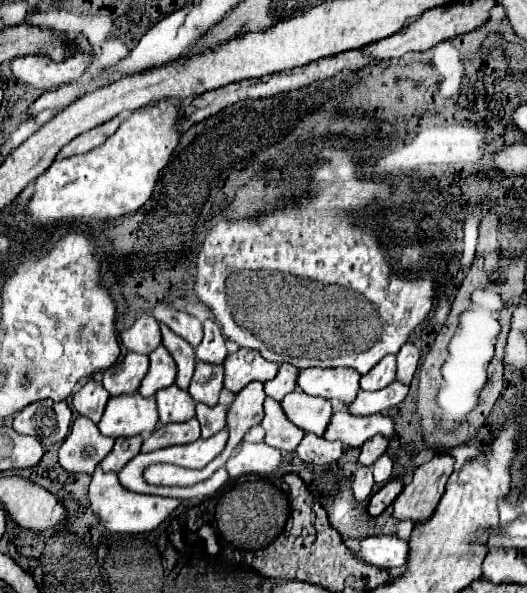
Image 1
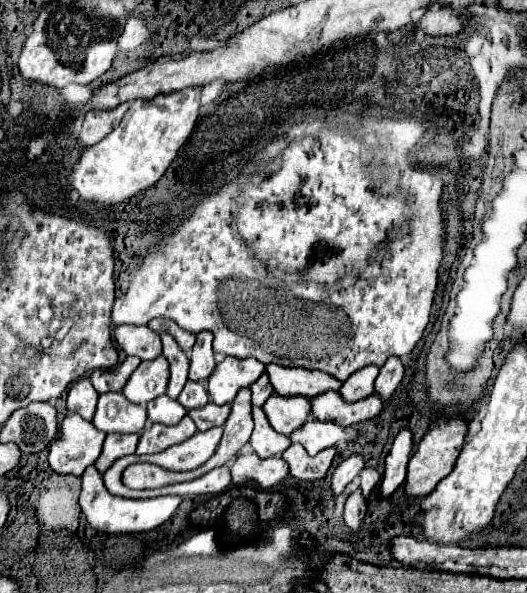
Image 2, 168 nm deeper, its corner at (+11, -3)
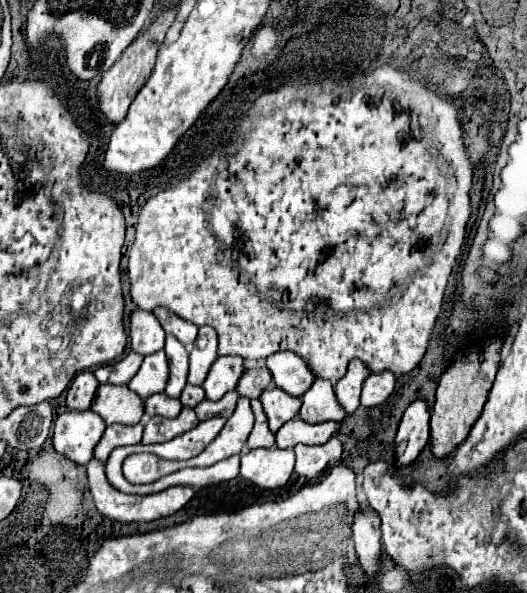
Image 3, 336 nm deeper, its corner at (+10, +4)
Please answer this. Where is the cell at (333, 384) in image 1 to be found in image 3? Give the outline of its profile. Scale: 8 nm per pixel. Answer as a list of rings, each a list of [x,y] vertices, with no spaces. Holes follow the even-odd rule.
[[[274,353],[266,359],[266,367],[272,373],[276,387],[290,393],[292,397],[302,397],[302,393],[308,391],[316,379],[308,363],[296,353]]]

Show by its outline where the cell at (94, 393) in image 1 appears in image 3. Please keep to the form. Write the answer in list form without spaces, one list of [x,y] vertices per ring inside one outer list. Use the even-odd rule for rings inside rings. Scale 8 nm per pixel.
[[[92,371],[78,373],[66,391],[66,405],[70,409],[78,409],[78,411],[90,409],[96,389],[98,389],[98,381]]]

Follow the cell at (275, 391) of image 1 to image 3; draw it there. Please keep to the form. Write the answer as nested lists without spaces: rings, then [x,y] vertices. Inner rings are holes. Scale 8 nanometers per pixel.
[[[266,367],[260,369],[260,371],[248,369],[248,371],[244,371],[244,375],[242,375],[236,391],[238,391],[240,395],[244,395],[244,397],[256,399],[256,397],[262,395],[264,389],[268,389],[270,383],[272,383],[272,375],[270,375],[270,371],[268,371]]]

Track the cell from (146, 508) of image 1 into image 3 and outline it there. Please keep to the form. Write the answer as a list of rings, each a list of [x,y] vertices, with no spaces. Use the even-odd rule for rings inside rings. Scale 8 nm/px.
[[[92,459],[86,465],[86,469],[88,469],[88,487],[90,487],[90,493],[92,493],[92,499],[94,499],[98,513],[112,519],[112,521],[120,521],[120,523],[156,521],[160,517],[168,517],[168,515],[176,513],[178,509],[182,509],[194,495],[194,489],[190,489],[190,487],[170,487],[170,489],[164,489],[164,491],[152,493],[152,495],[128,495],[128,493],[114,489],[108,483],[108,479],[104,475],[104,463],[102,461]]]

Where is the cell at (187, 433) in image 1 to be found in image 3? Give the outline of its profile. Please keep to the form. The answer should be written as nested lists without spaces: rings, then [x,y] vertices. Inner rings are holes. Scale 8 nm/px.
[[[184,407],[180,411],[178,417],[174,419],[166,419],[166,417],[152,417],[146,427],[144,427],[144,437],[142,443],[144,445],[152,445],[152,443],[166,443],[190,429],[194,429],[198,425],[198,417],[194,413],[194,409]]]

